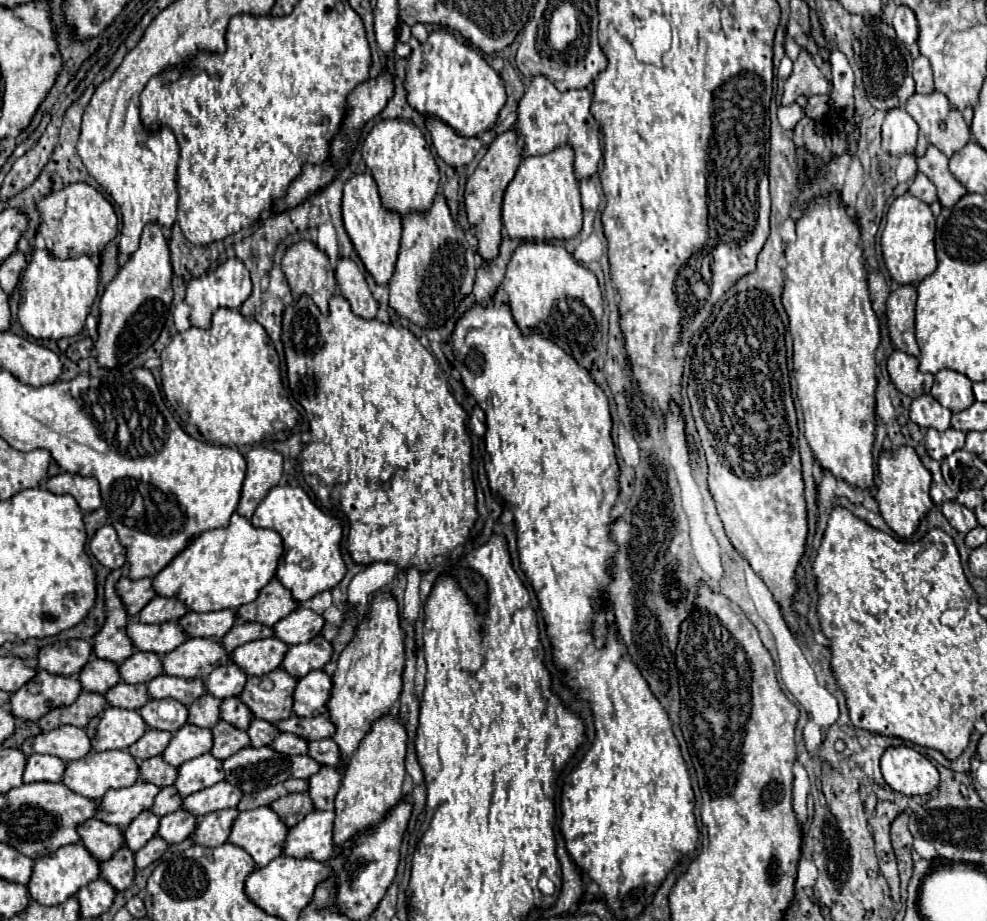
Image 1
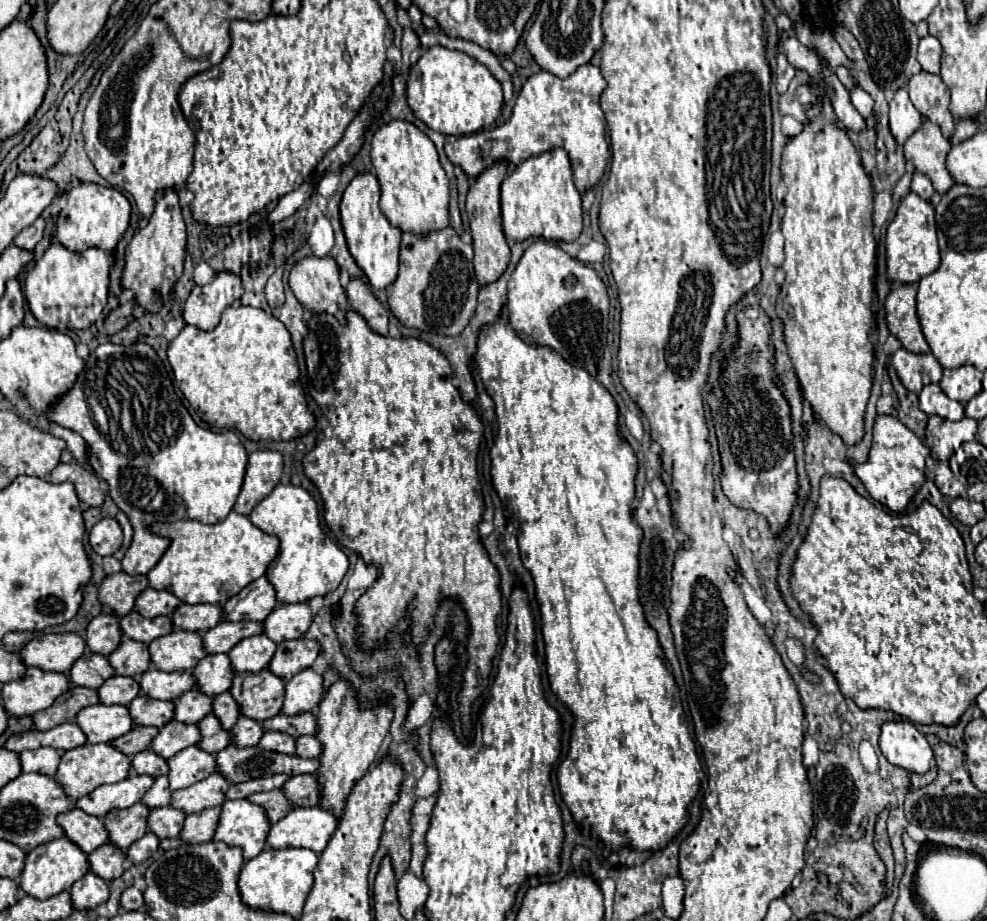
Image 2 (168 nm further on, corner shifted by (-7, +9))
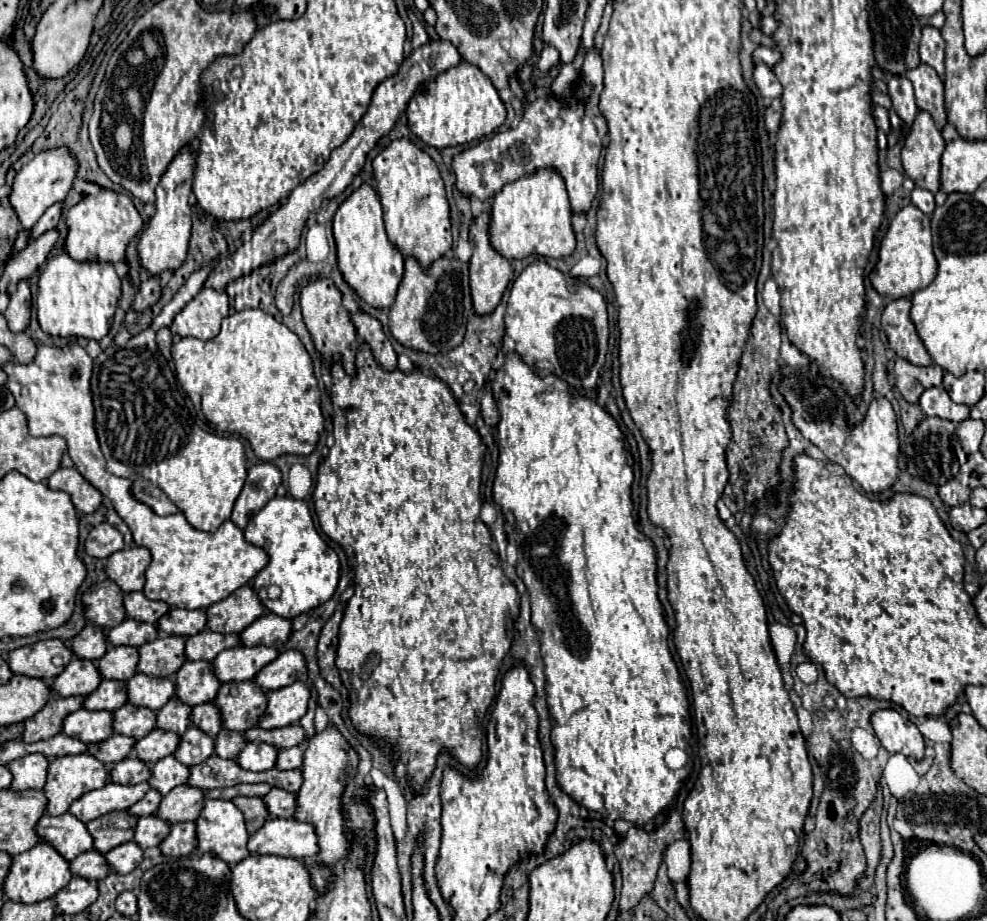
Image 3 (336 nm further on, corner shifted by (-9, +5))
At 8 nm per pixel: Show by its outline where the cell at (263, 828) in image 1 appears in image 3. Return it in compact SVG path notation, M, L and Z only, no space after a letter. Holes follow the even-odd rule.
M207 799L205 801L205 807L197 819L197 841L199 841L199 847L197 847L199 853L213 851L227 865L237 865L239 861L247 859L251 855L247 849L249 831L245 825L245 817L243 817L241 809L231 801L223 801L223 799L219 799L219 801Z

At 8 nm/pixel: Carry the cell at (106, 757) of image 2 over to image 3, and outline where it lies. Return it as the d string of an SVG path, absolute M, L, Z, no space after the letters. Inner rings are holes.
M81 753L81 755L63 755L63 757L55 757L49 763L49 777L47 777L47 785L45 785L45 795L49 797L49 805L47 805L47 813L49 815L63 815L69 811L71 803L75 799L79 799L83 793L93 791L103 787L105 783L109 783L109 769L105 763L101 763L99 759L95 759L91 753Z

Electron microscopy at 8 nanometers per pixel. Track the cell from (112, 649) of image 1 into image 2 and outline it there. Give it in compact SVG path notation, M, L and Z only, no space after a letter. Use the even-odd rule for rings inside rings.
M101 613L87 625L85 645L93 653L109 655L121 643L121 629L119 619L113 613Z

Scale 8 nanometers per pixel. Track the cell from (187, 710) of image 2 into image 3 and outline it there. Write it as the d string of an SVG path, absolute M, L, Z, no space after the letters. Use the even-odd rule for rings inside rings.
M177 697L169 699L169 703L157 711L157 727L183 735L191 725L191 709L193 707L179 701Z

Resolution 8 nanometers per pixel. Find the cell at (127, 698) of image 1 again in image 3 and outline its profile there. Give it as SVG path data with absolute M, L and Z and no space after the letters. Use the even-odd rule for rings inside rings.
M103 679L101 685L85 697L85 709L107 709L117 711L127 703L127 683L125 681L107 681Z

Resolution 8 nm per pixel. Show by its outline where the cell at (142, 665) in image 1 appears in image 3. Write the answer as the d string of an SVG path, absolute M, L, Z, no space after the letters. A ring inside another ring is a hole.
M131 645L109 647L105 657L99 659L97 667L103 679L119 679L129 681L137 673L139 663L139 649Z

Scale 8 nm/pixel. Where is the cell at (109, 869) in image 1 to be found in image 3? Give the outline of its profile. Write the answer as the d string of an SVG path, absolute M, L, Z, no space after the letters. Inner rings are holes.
M95 849L81 853L81 855L75 857L69 865L71 865L73 875L85 877L85 879L89 879L89 881L101 881L101 879L105 879L105 877L111 873L111 867L109 867L105 855L101 855L101 853L95 851Z

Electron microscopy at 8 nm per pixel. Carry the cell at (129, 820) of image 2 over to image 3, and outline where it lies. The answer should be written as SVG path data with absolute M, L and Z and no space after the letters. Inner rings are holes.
M111 811L87 823L87 829L95 841L93 847L103 855L115 849L117 845L131 841L135 827L137 817L131 815L129 811Z

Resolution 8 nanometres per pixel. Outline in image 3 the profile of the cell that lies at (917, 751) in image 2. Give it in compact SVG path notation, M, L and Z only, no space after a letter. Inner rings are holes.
M883 709L873 713L871 725L881 745L889 753L901 753L915 761L921 761L925 757L925 741L919 729L897 711Z

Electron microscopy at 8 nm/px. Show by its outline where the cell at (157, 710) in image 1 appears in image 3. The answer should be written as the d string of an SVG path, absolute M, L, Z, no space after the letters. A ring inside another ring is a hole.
M127 703L115 711L113 727L115 727L115 733L143 739L155 729L155 723L157 723L155 711L151 711L149 707L135 707Z

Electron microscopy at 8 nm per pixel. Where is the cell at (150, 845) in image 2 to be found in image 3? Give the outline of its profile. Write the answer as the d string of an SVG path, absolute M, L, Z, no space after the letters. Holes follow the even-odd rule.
M129 841L111 849L111 853L107 853L105 859L111 865L111 869L115 869L121 875L127 875L143 861L143 849L135 841Z

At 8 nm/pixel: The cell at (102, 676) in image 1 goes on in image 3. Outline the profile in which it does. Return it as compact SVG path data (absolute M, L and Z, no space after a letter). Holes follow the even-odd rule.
M75 657L65 671L51 681L51 689L57 691L61 697L69 695L91 695L99 683L101 683L101 673L93 661L79 659Z

